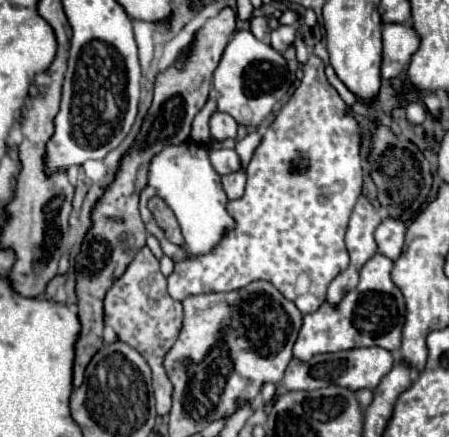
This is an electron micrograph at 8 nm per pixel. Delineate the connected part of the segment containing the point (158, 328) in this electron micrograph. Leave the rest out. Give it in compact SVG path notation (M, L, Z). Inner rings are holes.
M144 246L136 254L132 264L126 268L124 276L120 280L116 280L114 286L108 290L106 300L104 300L106 326L112 326L114 332L118 334L118 340L136 348L152 368L156 412L170 412L174 386L164 368L164 356L174 346L174 342L180 334L180 328L182 328L182 320L184 320L182 302L168 296L166 284L168 284L168 280L160 272L158 258L150 252L148 246Z

